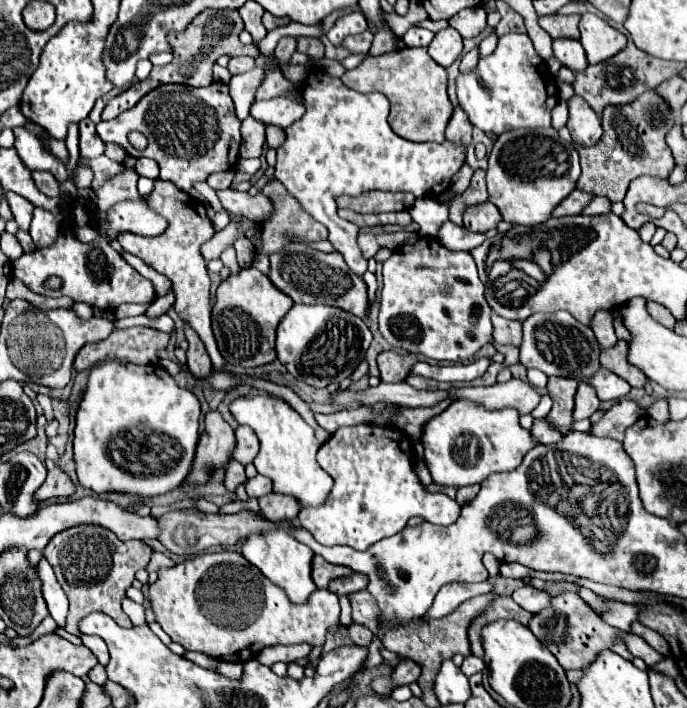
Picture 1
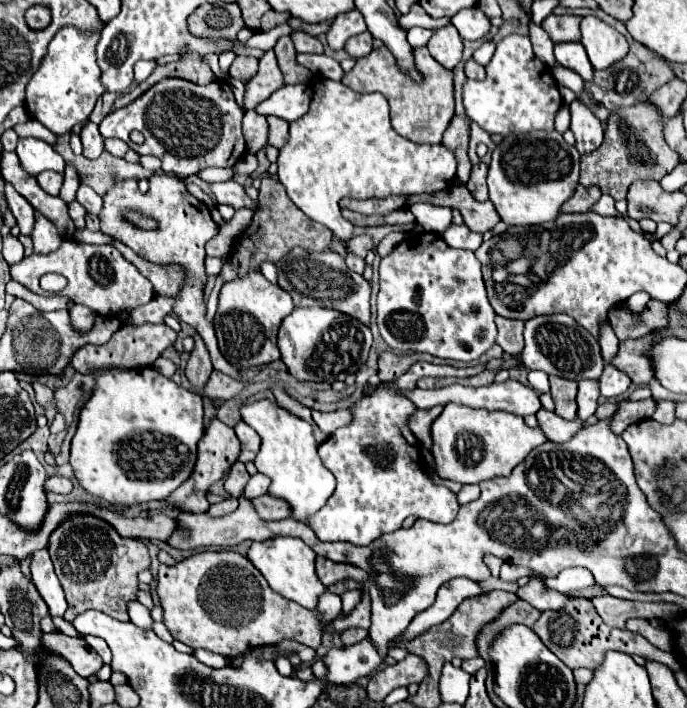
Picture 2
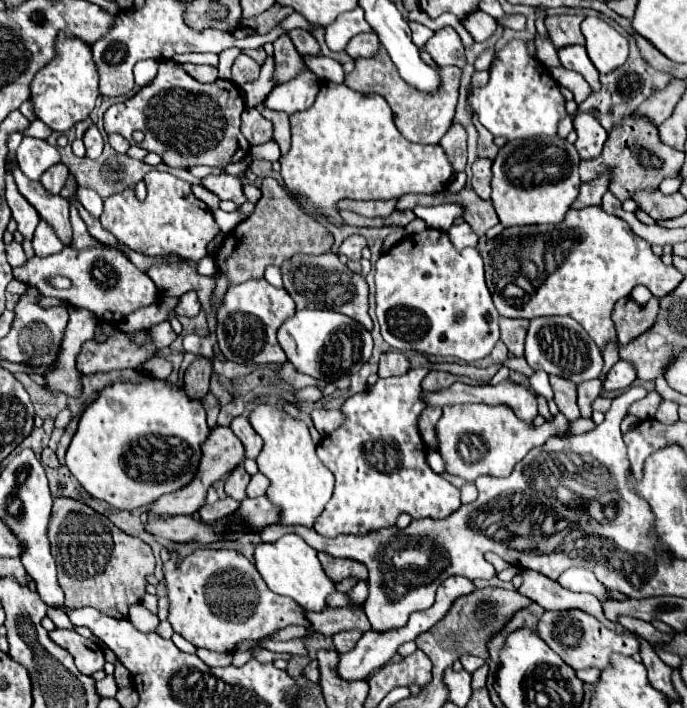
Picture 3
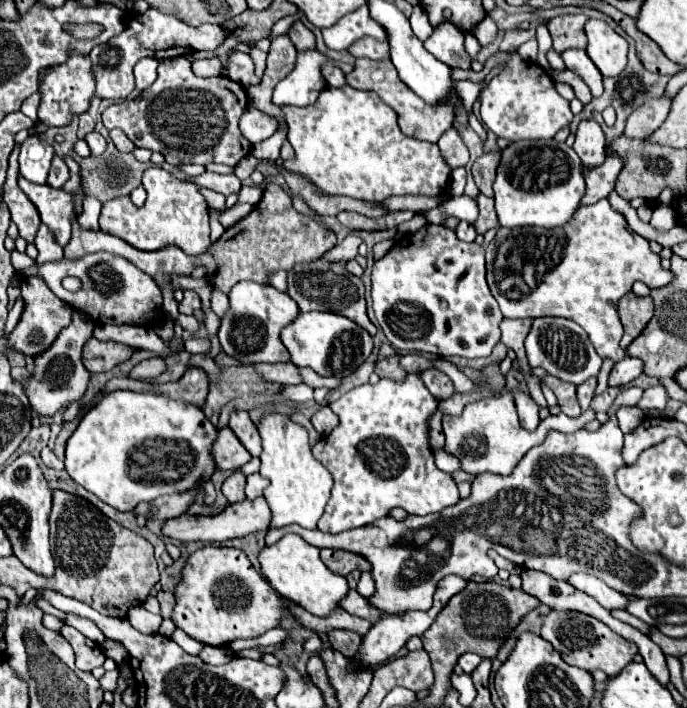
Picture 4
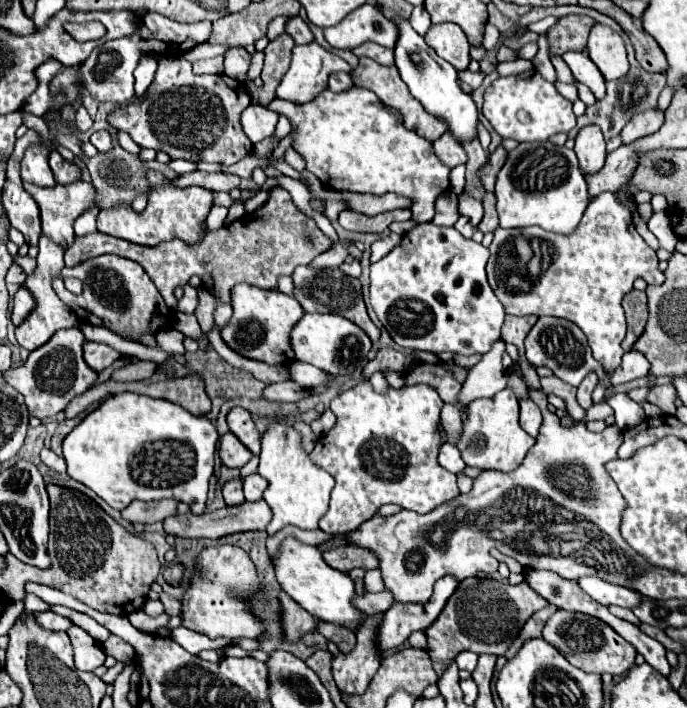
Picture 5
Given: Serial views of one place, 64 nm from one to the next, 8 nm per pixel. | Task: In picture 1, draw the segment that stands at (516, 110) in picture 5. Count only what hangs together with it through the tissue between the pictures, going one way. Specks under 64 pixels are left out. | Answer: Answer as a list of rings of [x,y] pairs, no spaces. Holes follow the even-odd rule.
[[[528,34],[500,36],[496,50],[490,56],[480,58],[476,74],[460,74],[456,80],[456,86],[458,86],[458,100],[460,100],[462,110],[468,114],[470,122],[474,126],[478,126],[480,130],[484,130],[486,134],[488,132],[502,134],[502,132],[516,130],[516,128],[550,128],[552,126],[550,112],[558,104],[556,78],[548,70],[548,64],[544,60],[540,60],[540,56],[536,56],[536,50],[534,50]]]

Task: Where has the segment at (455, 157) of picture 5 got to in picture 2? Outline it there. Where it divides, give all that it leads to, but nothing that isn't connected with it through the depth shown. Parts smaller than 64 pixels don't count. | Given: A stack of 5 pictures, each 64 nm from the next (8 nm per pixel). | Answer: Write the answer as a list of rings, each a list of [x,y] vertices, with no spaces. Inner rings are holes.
[[[454,116],[452,122],[450,122],[450,126],[448,126],[448,130],[444,132],[442,144],[448,150],[452,150],[454,156],[456,156],[456,160],[458,160],[458,172],[456,172],[456,176],[458,176],[458,180],[462,184],[468,182],[470,168],[472,168],[472,164],[468,160],[468,140],[470,140],[470,126],[468,126],[468,122],[462,120],[462,118],[458,118],[458,116]]]

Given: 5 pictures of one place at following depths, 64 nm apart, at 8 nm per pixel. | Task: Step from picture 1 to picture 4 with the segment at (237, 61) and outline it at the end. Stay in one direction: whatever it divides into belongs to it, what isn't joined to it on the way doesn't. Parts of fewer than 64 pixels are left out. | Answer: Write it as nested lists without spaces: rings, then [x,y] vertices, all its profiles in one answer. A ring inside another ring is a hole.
[[[232,52],[228,56],[228,76],[230,80],[236,80],[242,86],[260,82],[260,78],[254,74],[254,62],[250,54],[244,54],[244,52]]]

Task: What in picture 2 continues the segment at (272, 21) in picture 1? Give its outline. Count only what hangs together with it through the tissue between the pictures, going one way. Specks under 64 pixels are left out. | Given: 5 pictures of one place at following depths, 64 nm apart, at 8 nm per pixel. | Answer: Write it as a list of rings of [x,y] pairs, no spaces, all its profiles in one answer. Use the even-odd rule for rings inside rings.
[[[268,10],[268,12],[260,18],[260,20],[262,20],[262,22],[260,22],[260,30],[262,30],[262,32],[268,32],[270,28],[274,28],[274,26],[278,26],[278,24],[284,24],[288,18],[290,18],[288,12],[280,12],[280,14],[278,14],[278,12],[274,12],[274,10]]]

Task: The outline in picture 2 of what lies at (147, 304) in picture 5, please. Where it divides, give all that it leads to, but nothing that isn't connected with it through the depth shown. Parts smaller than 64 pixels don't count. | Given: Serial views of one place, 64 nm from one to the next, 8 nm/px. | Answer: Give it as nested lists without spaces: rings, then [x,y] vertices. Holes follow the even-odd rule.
[[[75,239],[63,240],[62,246],[50,254],[32,254],[24,258],[20,264],[10,268],[10,274],[16,282],[24,284],[32,292],[40,296],[50,296],[40,288],[40,278],[48,272],[56,272],[68,278],[68,286],[58,292],[60,296],[70,298],[74,304],[82,304],[92,308],[100,316],[116,316],[128,308],[136,308],[148,304],[154,298],[154,288],[148,278],[144,278],[138,268],[128,262],[116,248],[112,246],[96,246],[96,244],[79,243]]]

